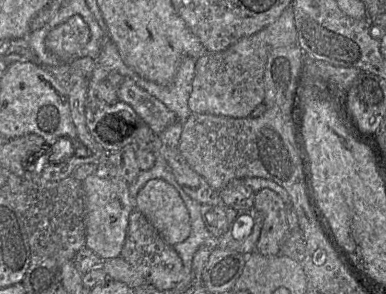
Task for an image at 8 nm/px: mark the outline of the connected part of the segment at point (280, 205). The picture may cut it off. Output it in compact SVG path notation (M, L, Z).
M269 188L256 192L253 207L263 217L262 229L255 251L263 255L278 255L288 233L287 208L281 196Z

